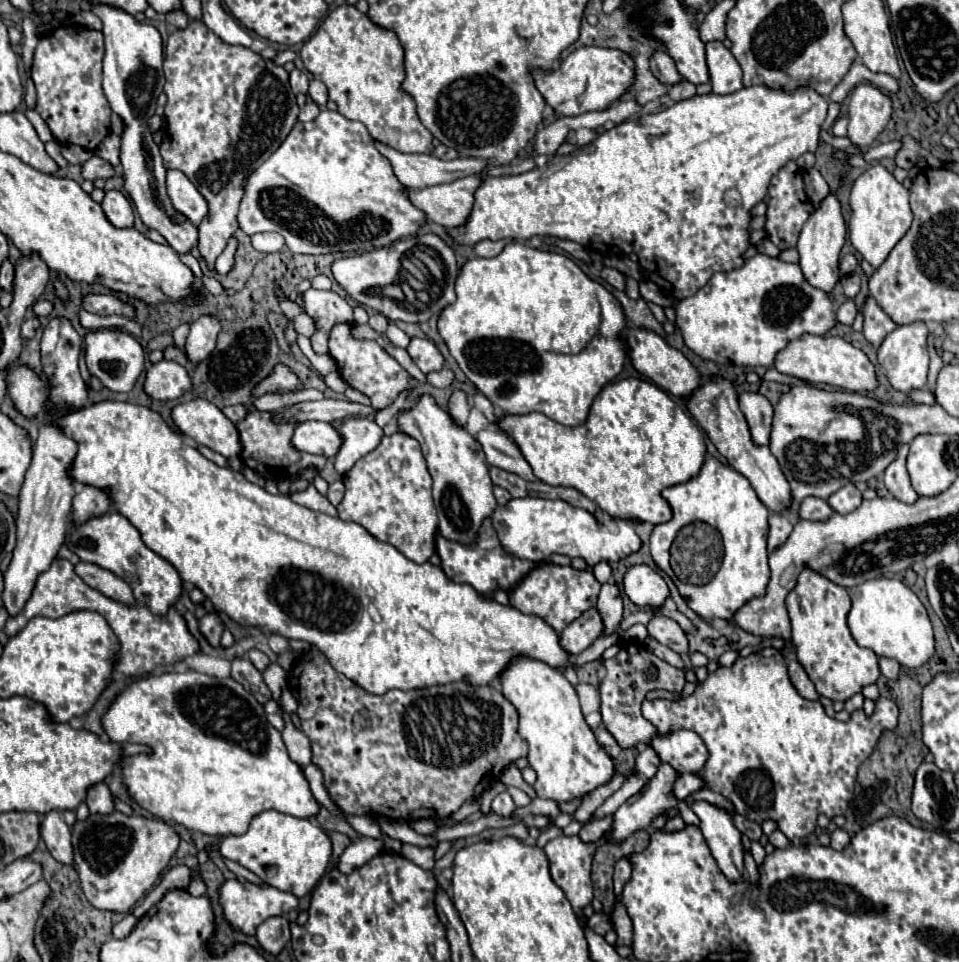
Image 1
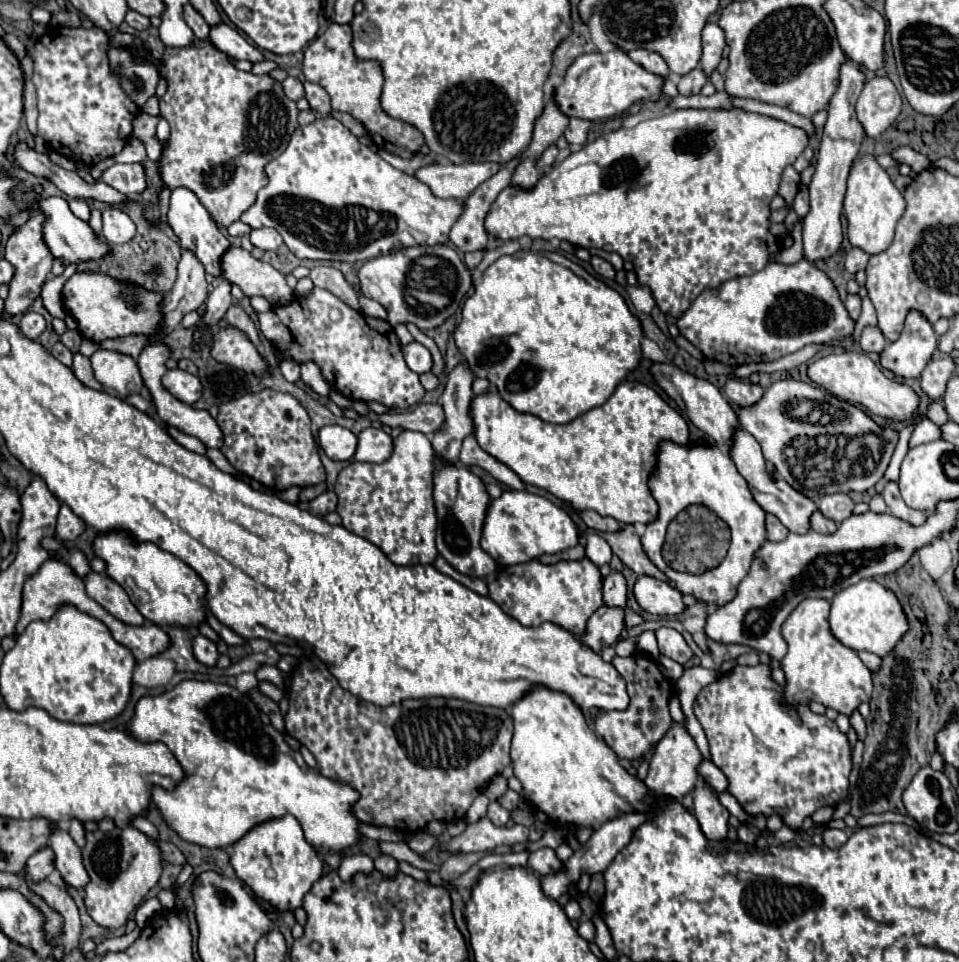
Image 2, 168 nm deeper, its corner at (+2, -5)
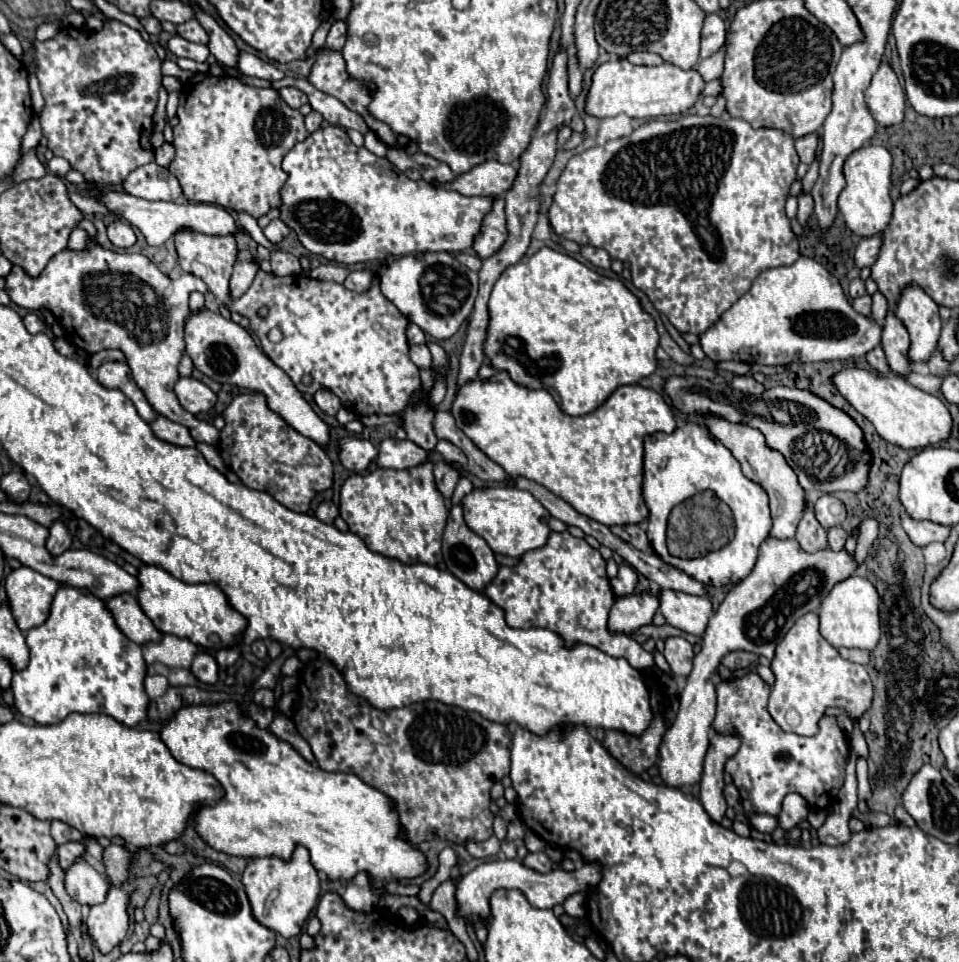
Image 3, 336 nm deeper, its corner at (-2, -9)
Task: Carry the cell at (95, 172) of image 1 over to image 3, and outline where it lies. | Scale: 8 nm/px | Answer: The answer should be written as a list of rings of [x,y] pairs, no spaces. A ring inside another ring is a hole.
[[[157,163],[135,169],[123,183],[123,189],[147,201],[177,201],[183,197],[181,185],[175,175]]]

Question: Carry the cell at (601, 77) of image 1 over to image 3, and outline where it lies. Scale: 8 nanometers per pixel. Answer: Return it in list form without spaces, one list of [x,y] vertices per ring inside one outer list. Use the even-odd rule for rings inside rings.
[[[619,59],[619,61],[607,61],[603,65],[597,67],[595,75],[593,75],[593,85],[589,89],[589,97],[587,97],[587,113],[595,115],[595,117],[615,117],[615,115],[629,115],[635,119],[655,119],[655,117],[667,117],[667,115],[679,115],[689,111],[701,97],[705,87],[705,81],[701,79],[697,69],[689,69],[683,71],[673,63],[661,63],[657,67],[639,67],[639,65],[631,65],[627,59]]]

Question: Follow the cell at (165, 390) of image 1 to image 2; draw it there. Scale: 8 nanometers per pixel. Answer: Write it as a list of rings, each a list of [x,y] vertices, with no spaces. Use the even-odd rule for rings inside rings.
[[[169,369],[163,375],[163,387],[173,397],[177,397],[179,401],[189,403],[189,405],[193,405],[201,397],[201,391],[203,391],[199,379],[183,369]]]

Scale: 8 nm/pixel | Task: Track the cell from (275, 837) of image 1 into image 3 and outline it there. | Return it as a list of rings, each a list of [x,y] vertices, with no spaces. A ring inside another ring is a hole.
[[[303,845],[295,849],[291,861],[281,861],[279,857],[251,859],[243,871],[241,881],[251,901],[253,917],[263,927],[269,927],[285,939],[297,937],[303,931],[305,921],[319,901],[319,877],[309,861],[309,851]]]

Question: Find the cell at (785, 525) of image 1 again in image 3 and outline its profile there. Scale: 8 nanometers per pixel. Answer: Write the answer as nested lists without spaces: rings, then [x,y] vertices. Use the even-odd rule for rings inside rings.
[[[707,417],[705,423],[707,423],[711,435],[717,437],[727,449],[733,451],[743,473],[767,491],[769,503],[771,503],[771,515],[773,515],[771,537],[777,537],[777,539],[795,537],[795,529],[797,529],[801,515],[805,511],[807,497],[805,497],[803,487],[797,483],[795,471],[789,467],[789,463],[785,463],[785,457],[779,451],[773,451],[771,447],[767,447],[765,437],[757,429],[751,429],[751,427],[739,425],[739,423],[729,423],[729,421],[719,419],[719,417]]]

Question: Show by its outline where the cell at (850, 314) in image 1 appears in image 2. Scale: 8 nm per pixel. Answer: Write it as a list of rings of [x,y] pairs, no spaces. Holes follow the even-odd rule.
[[[847,295],[847,299],[845,299],[845,309],[847,309],[849,317],[851,317],[853,321],[857,321],[857,317],[861,315],[861,299],[859,299],[859,295]]]

